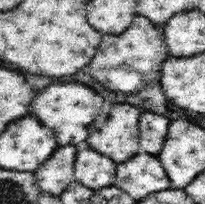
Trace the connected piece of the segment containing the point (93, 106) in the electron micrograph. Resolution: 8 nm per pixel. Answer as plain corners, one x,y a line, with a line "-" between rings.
81,82
51,84
33,100
37,118
41,120
41,124
49,126
55,132
57,142
61,146
77,144
77,142
81,142
81,140
85,140
89,136
89,128
95,122
95,118
99,116
101,104
103,104
103,98
93,88
89,88
89,86
81,84

